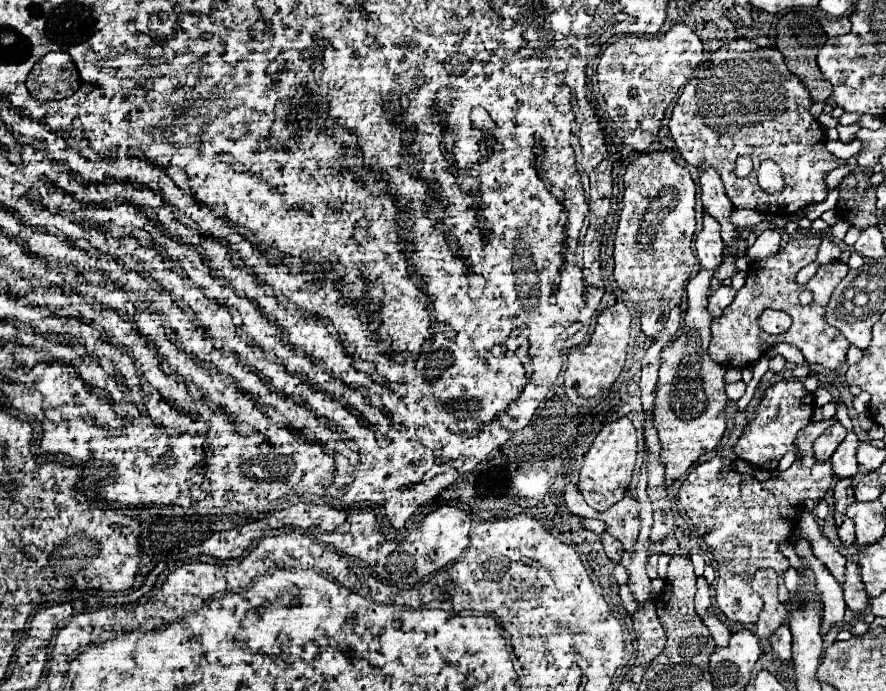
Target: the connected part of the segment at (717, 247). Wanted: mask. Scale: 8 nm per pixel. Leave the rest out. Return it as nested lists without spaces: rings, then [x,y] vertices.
[[[703,215],[703,229],[697,235],[697,257],[703,269],[717,269],[723,261],[723,239],[719,233],[719,223],[711,215]]]

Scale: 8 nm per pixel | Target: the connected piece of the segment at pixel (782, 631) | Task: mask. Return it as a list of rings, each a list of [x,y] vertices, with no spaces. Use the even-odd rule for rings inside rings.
[[[781,625],[771,637],[769,637],[771,649],[789,665],[791,663],[791,631],[787,625]]]

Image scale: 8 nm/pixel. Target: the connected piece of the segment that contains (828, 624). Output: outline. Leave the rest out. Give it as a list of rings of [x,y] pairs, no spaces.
[[[797,539],[795,541],[795,553],[799,555],[799,559],[807,565],[807,569],[811,571],[811,577],[815,581],[817,593],[821,597],[823,603],[823,625],[821,625],[821,635],[825,637],[827,631],[843,621],[845,617],[845,601],[843,601],[843,589],[841,585],[835,581],[835,577],[829,573],[829,569],[813,555],[811,545],[805,539]]]

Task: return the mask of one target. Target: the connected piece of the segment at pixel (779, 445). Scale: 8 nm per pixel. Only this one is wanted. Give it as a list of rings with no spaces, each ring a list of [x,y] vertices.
[[[797,379],[779,381],[779,383],[771,385],[769,389],[763,391],[763,397],[755,409],[753,421],[749,421],[743,427],[743,433],[735,445],[735,455],[753,463],[759,469],[769,469],[769,471],[775,469],[779,459],[785,453],[789,453],[789,451],[797,453],[795,437],[797,437],[799,429],[803,429],[811,423],[813,405],[815,405],[813,395]]]

